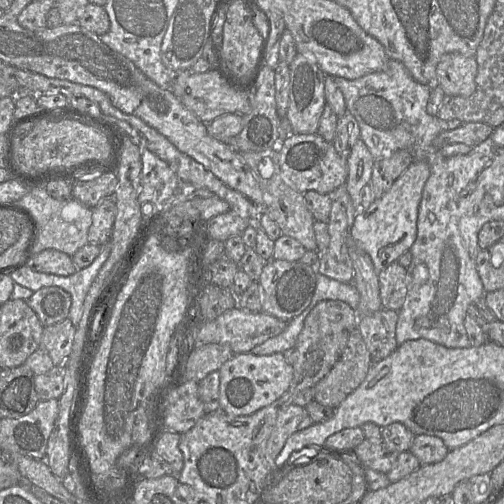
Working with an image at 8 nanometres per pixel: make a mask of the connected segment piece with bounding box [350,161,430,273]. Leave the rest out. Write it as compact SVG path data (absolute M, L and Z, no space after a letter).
M414 161L396 179L388 192L367 209L359 209L350 230L350 238L370 256L377 273L396 262L415 242L418 208L429 175L430 167L427 162Z

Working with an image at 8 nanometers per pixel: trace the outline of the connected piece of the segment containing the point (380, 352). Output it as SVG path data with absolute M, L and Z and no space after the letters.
M381 308L358 319L358 328L373 361L381 361L399 346L396 342L398 311Z

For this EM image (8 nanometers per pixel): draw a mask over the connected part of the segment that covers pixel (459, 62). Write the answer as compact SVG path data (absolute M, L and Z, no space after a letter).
M445 54L436 67L435 83L445 95L470 96L475 92L477 62L475 56Z

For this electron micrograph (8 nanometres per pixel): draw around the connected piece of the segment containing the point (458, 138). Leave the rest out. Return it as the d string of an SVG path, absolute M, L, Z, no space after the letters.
M481 122L462 123L454 130L441 132L433 141L436 149L445 146L462 143L473 148L481 144L492 133L493 127Z

